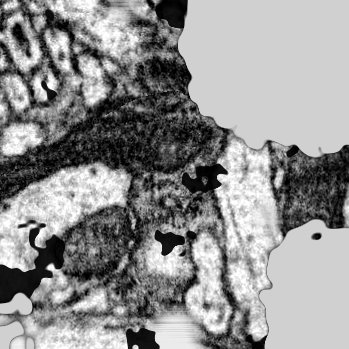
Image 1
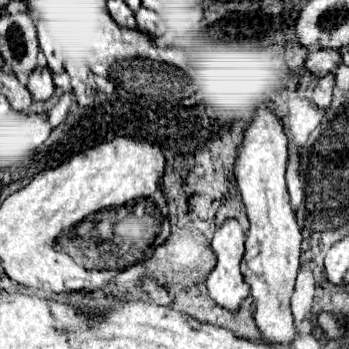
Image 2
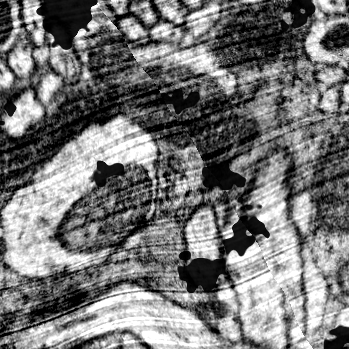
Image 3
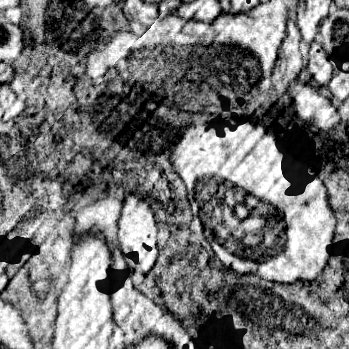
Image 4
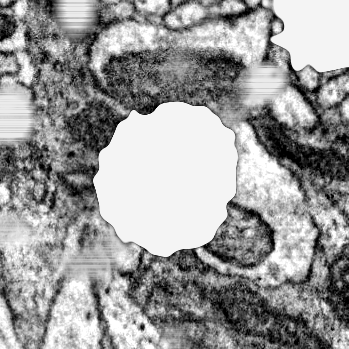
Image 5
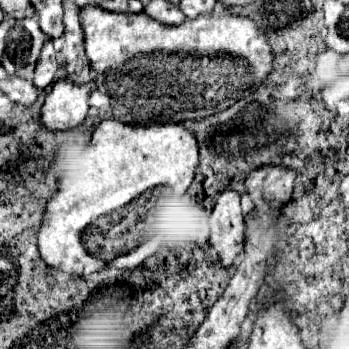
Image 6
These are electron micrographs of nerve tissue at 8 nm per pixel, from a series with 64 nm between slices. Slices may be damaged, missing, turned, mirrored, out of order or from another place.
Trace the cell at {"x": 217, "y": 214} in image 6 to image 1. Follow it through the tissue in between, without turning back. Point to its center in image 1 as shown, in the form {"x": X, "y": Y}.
{"x": 205, "y": 303}

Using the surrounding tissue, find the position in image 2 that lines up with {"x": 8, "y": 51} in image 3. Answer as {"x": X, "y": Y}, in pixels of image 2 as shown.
{"x": 28, "y": 72}

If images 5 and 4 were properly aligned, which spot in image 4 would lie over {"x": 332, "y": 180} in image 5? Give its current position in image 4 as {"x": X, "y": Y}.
{"x": 343, "y": 171}

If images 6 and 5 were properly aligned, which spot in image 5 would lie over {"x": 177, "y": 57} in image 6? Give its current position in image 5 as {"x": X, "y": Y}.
{"x": 171, "y": 57}

